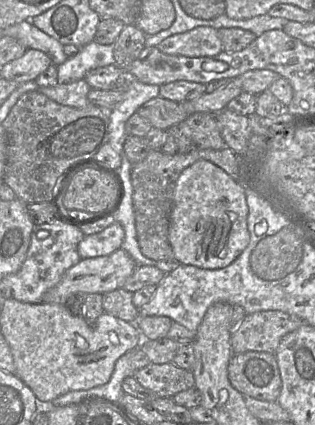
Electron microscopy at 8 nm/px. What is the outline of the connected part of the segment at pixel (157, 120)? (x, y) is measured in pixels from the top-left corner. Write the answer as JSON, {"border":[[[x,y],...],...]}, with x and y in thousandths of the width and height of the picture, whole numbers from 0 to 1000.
{"border":[[[508,226],[460,240],[432,264],[467,280],[483,299],[514,306],[565,294],[616,266],[603,238],[562,240]]]}

